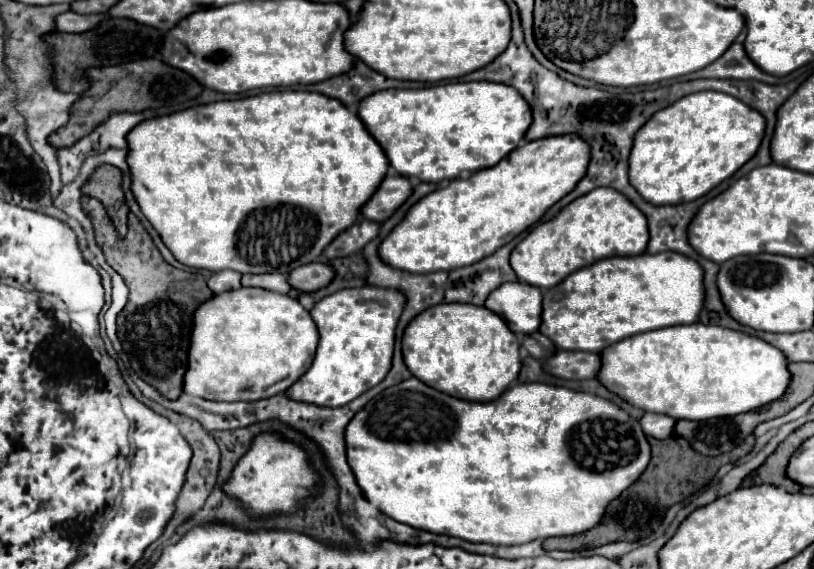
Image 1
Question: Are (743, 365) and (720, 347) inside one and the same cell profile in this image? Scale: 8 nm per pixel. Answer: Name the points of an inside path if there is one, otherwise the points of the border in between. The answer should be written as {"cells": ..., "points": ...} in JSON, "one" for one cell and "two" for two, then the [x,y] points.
{"cells":"one","points":[[732,361]]}

